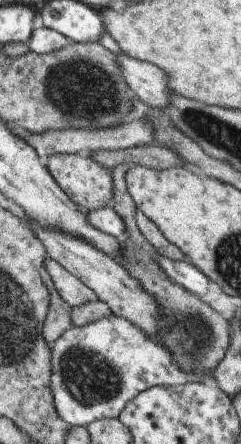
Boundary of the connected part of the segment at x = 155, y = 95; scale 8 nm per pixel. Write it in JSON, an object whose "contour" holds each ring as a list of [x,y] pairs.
{"contour":[[[113,53],[120,75],[130,91],[148,109],[165,111],[170,105],[170,95],[174,92],[168,87],[166,75],[154,65],[134,59],[126,53]]]}

